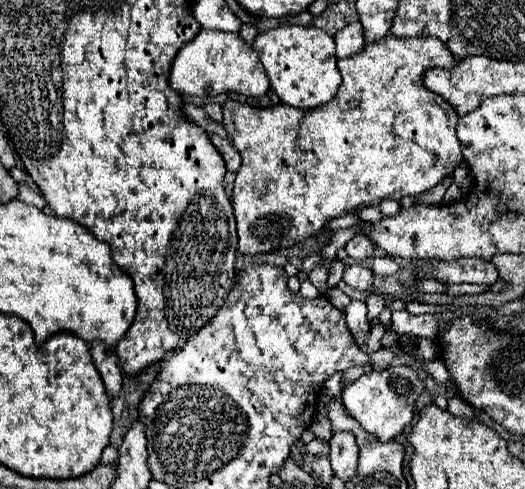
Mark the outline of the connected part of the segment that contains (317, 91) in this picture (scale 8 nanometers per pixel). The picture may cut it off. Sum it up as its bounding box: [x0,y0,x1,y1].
[252,26,340,108]

